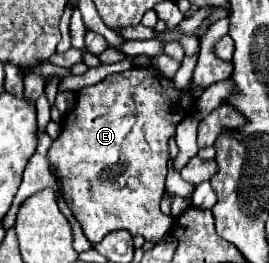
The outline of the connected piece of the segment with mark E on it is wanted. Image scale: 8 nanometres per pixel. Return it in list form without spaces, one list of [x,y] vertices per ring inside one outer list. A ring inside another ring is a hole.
[[[228,17],[208,27],[201,38],[200,57],[188,89],[176,89],[154,67],[132,67],[76,91],[76,105],[62,119],[62,133],[52,143],[48,159],[58,167],[64,199],[92,245],[100,243],[104,233],[116,229],[144,235],[156,243],[170,231],[172,221],[160,211],[170,161],[168,141],[174,137],[176,125],[190,115],[196,101],[194,89],[206,89],[230,77],[230,65],[214,55],[214,45],[228,34],[228,29]]]

